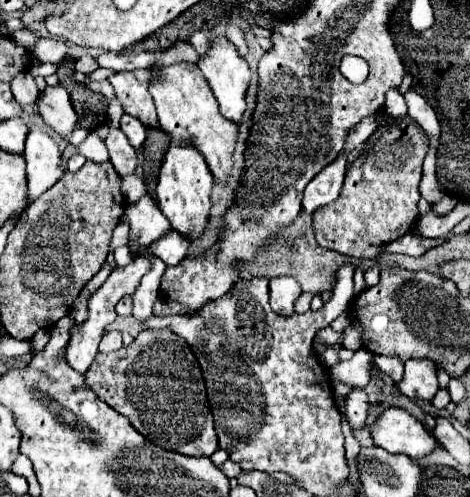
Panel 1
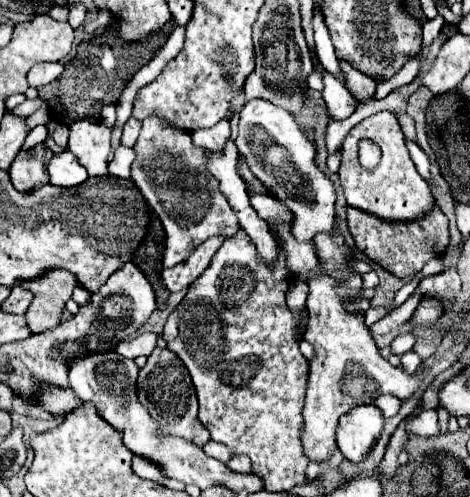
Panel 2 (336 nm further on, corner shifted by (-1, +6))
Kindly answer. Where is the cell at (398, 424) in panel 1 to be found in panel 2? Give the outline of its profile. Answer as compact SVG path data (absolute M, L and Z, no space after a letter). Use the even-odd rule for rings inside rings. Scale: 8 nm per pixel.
M361 404L341 416L337 446L349 462L361 462L383 430L383 416L375 404Z

